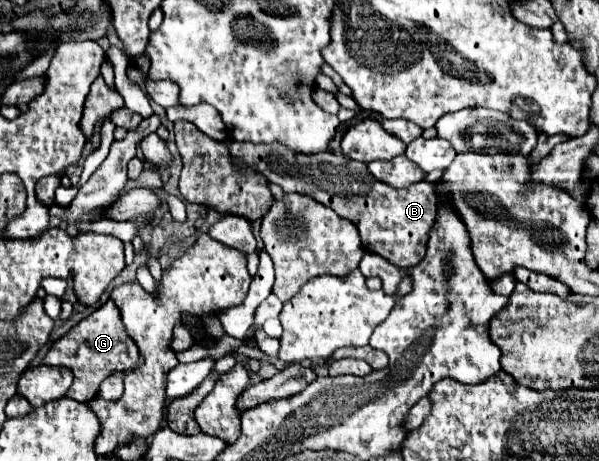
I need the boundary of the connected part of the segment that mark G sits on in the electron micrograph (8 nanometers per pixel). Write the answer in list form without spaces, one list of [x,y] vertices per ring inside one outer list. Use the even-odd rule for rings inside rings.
[[[107,300],[101,308],[97,308],[93,314],[83,318],[79,324],[75,324],[63,338],[59,338],[47,356],[43,358],[45,366],[63,366],[73,372],[73,384],[67,390],[67,398],[73,398],[77,402],[89,402],[95,398],[99,384],[115,374],[115,372],[129,372],[139,362],[139,348],[135,342],[127,336],[121,314],[115,306],[115,302]]]

